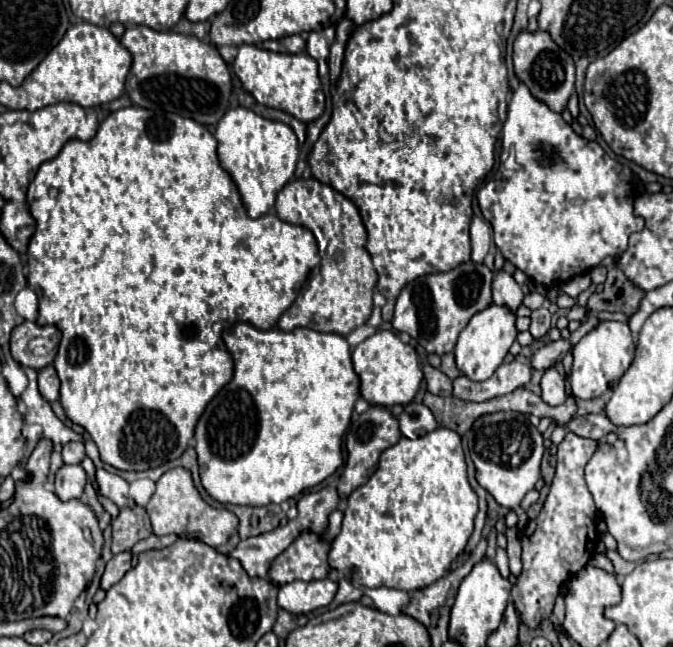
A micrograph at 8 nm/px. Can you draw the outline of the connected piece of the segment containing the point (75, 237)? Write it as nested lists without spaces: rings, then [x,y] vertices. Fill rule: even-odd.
[[[129,106],[109,114],[91,140],[69,140],[57,158],[41,164],[39,174],[29,186],[27,202],[31,216],[37,222],[37,230],[27,252],[27,286],[39,298],[37,324],[53,324],[63,336],[53,362],[61,380],[61,406],[71,422],[83,426],[91,434],[99,448],[101,460],[117,470],[139,472],[157,468],[179,458],[187,450],[189,440],[195,434],[195,424],[205,406],[233,378],[233,358],[221,338],[223,328],[233,322],[249,322],[263,330],[275,328],[281,314],[295,302],[297,290],[301,290],[305,284],[311,268],[319,264],[317,240],[311,230],[283,222],[277,216],[257,220],[247,216],[235,182],[217,160],[215,136],[199,122],[181,118],[173,112]]]

